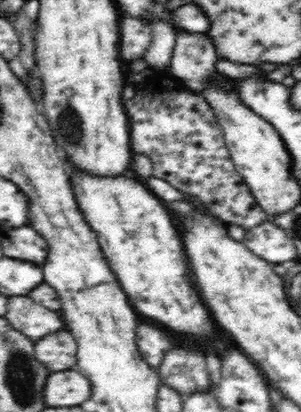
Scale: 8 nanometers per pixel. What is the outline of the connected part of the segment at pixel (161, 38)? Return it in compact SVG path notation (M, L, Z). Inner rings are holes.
M153 18L150 22L152 27L152 45L146 49L143 60L152 69L170 68L172 57L175 53L176 31L170 23L162 22L160 18Z

